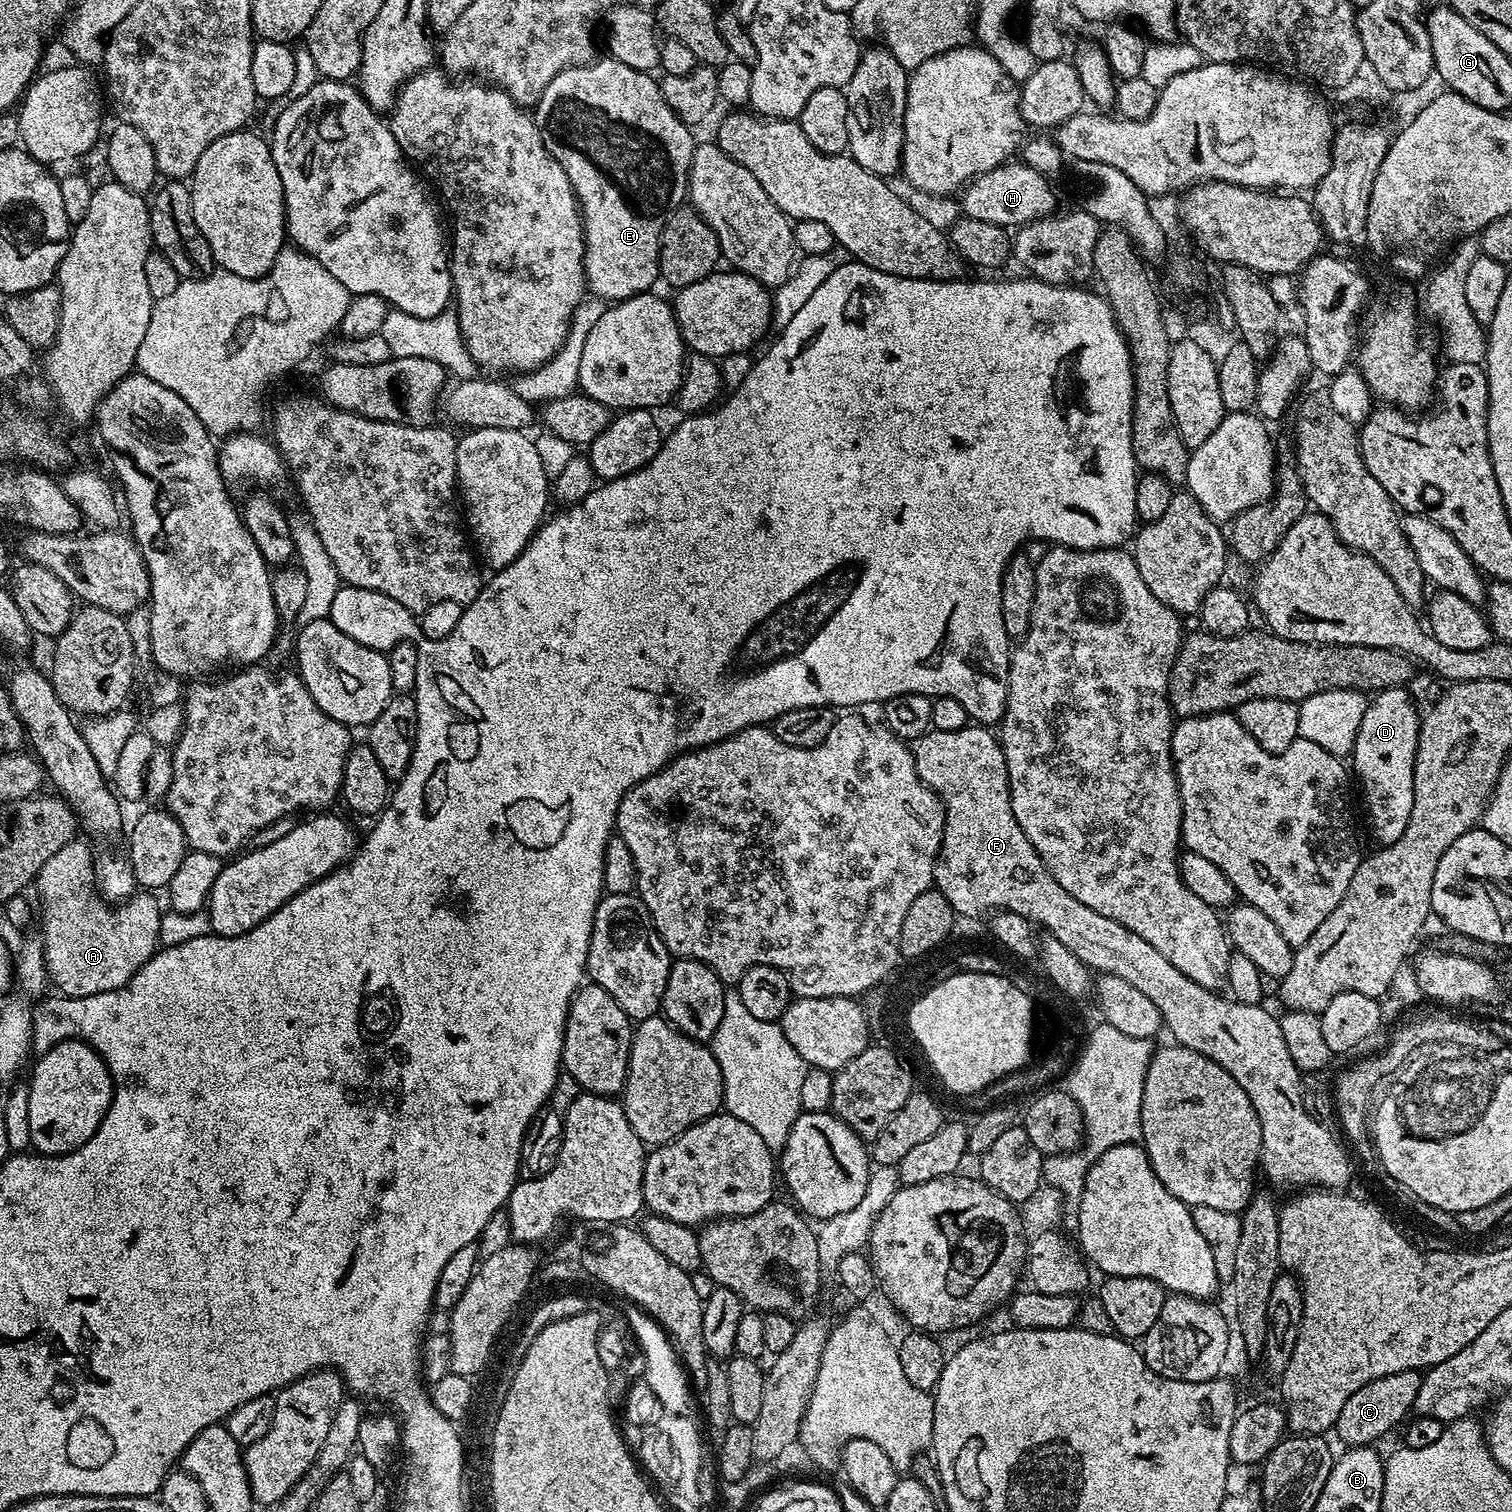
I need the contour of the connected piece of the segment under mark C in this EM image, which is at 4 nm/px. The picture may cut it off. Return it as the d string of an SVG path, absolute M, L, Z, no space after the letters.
M1402 1370L1398 1374L1386 1374L1382 1378L1374 1378L1374 1382L1366 1382L1362 1390L1354 1390L1350 1398L1346 1398L1346 1406L1342 1406L1342 1414L1338 1414L1334 1435L1344 1446L1362 1448L1375 1445L1395 1424L1405 1423L1404 1415L1414 1409L1414 1398L1418 1398L1418 1386L1421 1373L1416 1370Z

